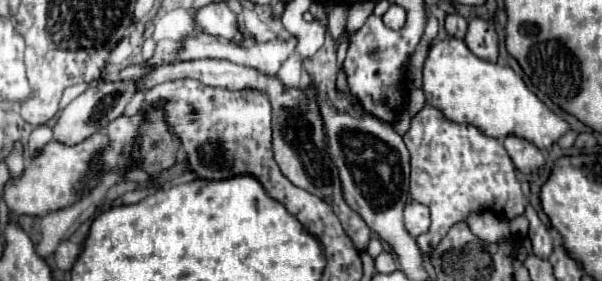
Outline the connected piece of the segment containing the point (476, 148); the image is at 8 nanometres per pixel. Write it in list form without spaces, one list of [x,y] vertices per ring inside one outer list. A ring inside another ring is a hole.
[[[423,107],[417,117],[411,121],[411,129],[405,133],[405,145],[411,153],[411,197],[417,203],[423,203],[431,209],[431,227],[425,235],[417,237],[417,245],[423,251],[423,259],[429,261],[429,253],[437,243],[445,237],[445,233],[459,221],[465,221],[471,211],[477,209],[499,209],[493,211],[497,217],[511,221],[525,211],[525,197],[521,183],[515,177],[515,165],[509,159],[503,143],[499,139],[491,139],[483,135],[479,129],[471,125],[451,123],[441,111],[433,107]]]

